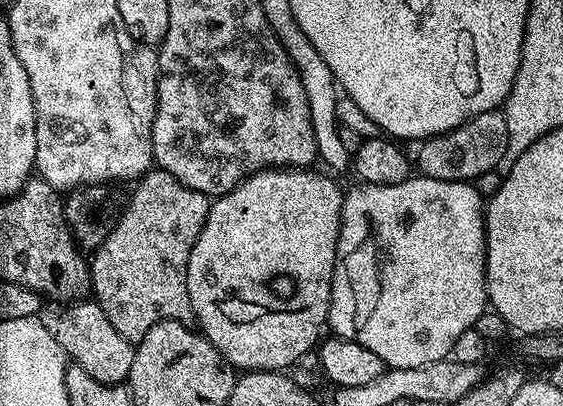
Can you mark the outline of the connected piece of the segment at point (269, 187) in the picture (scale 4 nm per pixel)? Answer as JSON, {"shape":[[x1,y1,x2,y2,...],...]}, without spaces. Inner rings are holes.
{"shape":[[289,167,286,169,268,169,258,171,233,188,229,193,218,196,212,202,205,225,193,245,193,253,189,253,189,265,187,266,187,288,189,289,189,301,191,313,198,330,215,346,236,369,249,371,283,371,291,369,302,355,307,355,316,350,320,342,319,330,328,326,327,314,331,304,331,282,333,281,333,269,335,268,337,245,339,244,339,230,343,221,343,197,344,188,339,188,334,183,330,174,322,170,304,169,302,167]]}

